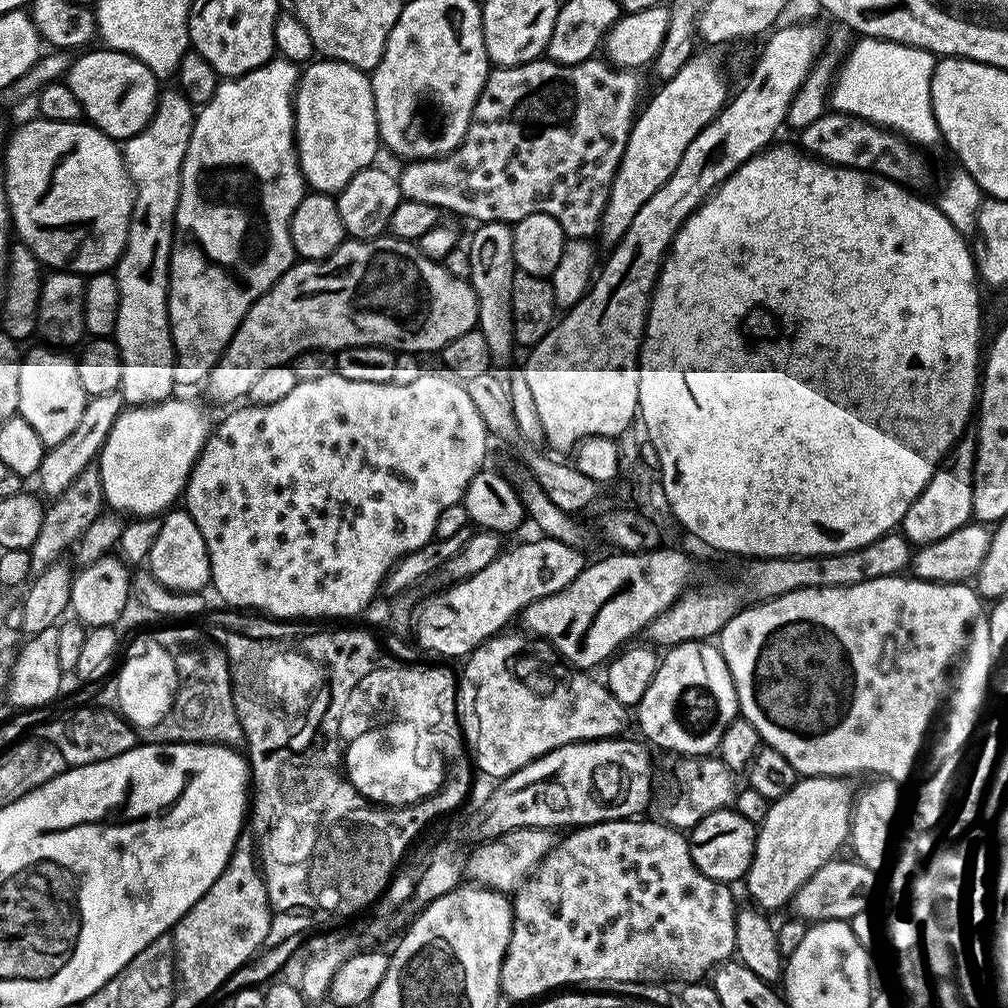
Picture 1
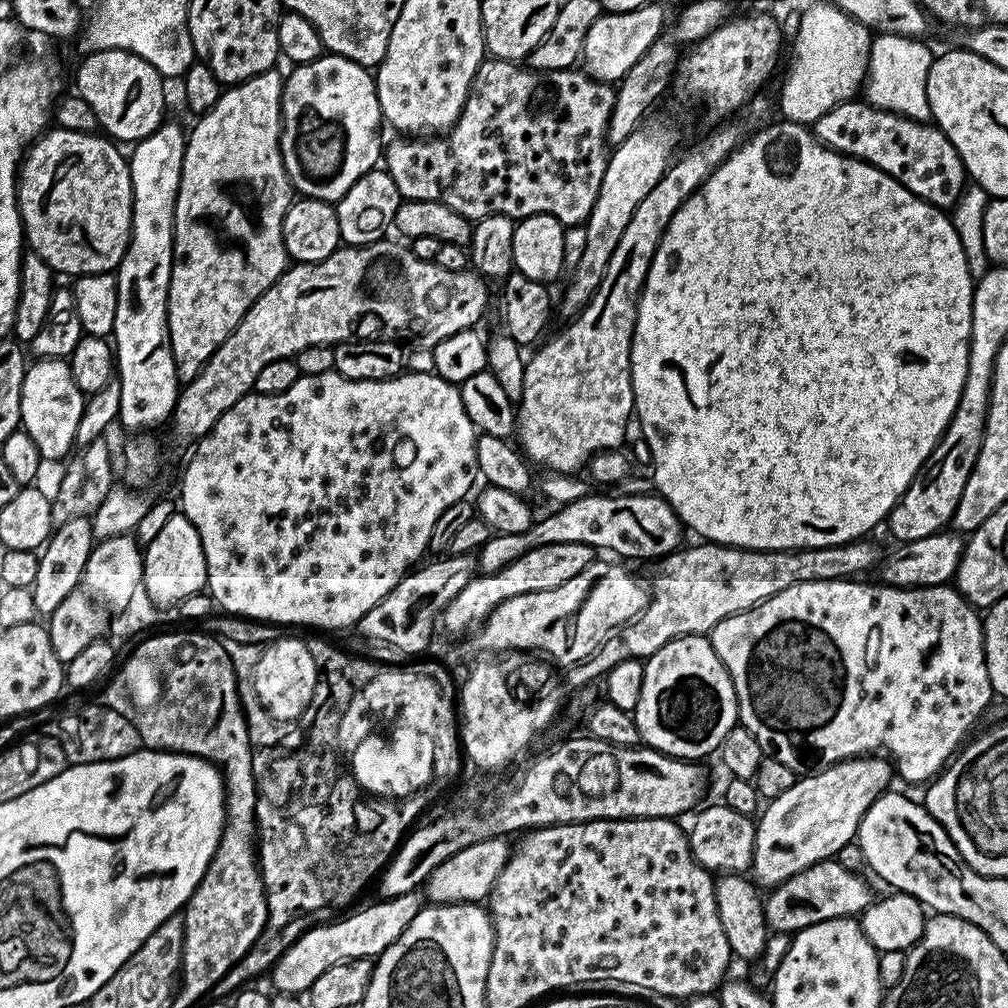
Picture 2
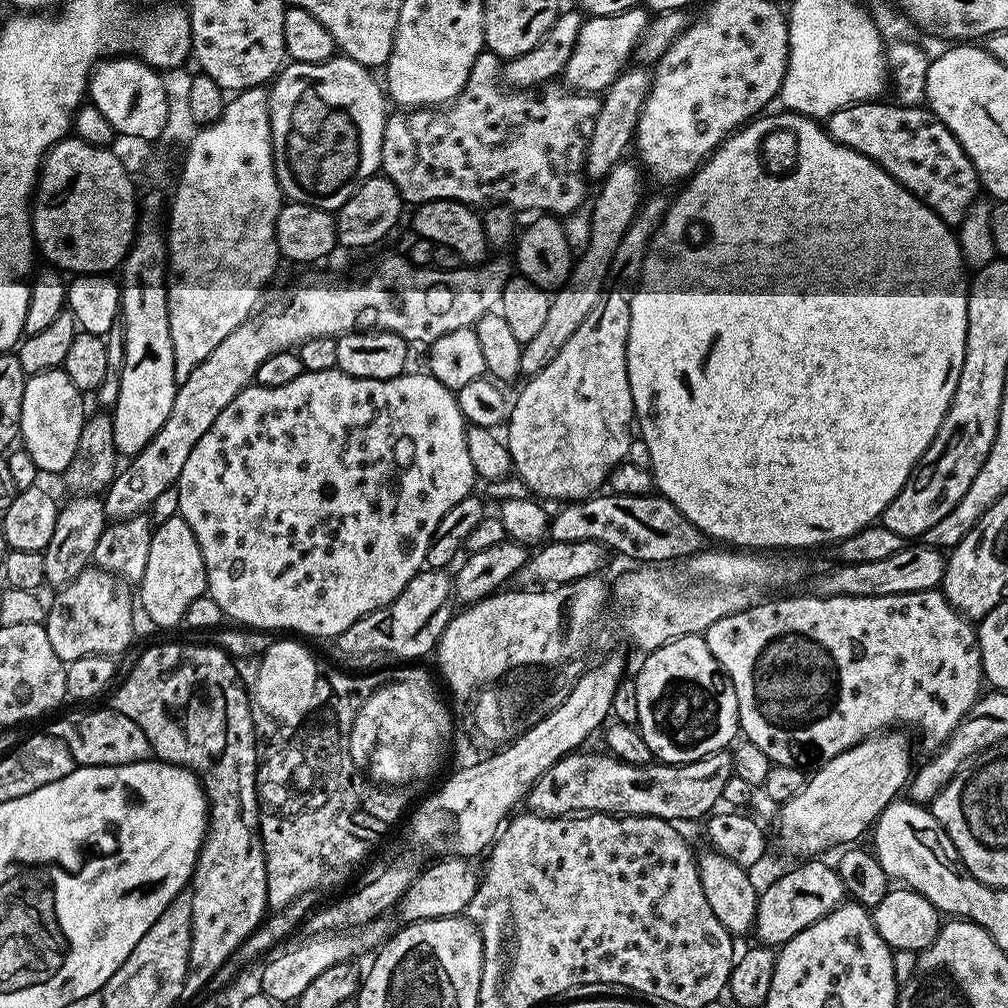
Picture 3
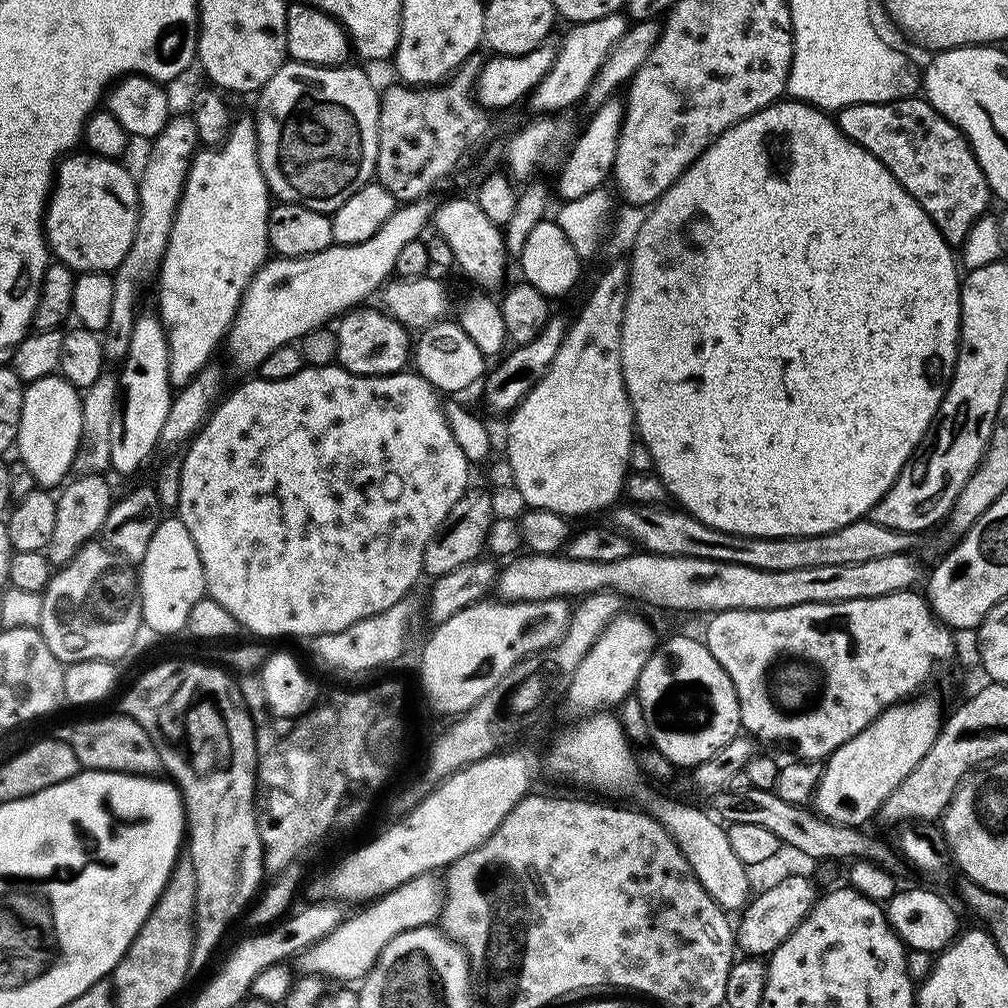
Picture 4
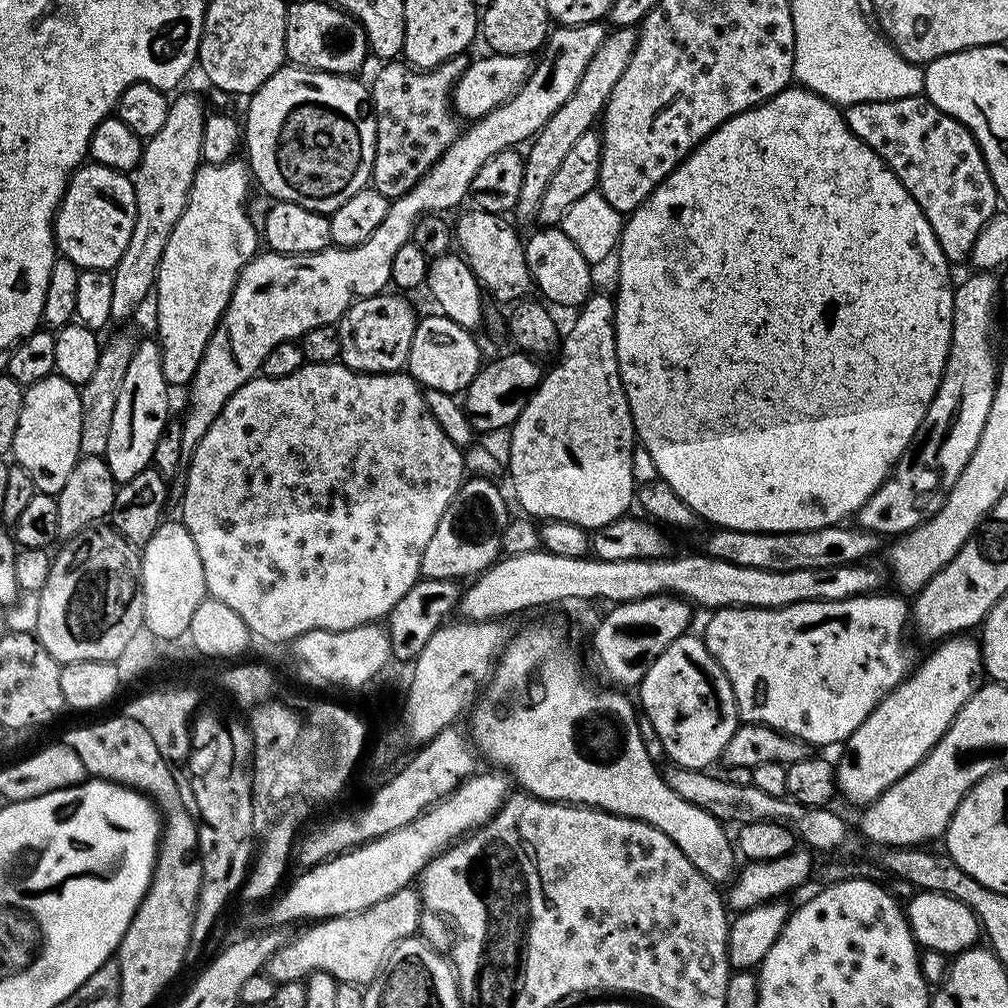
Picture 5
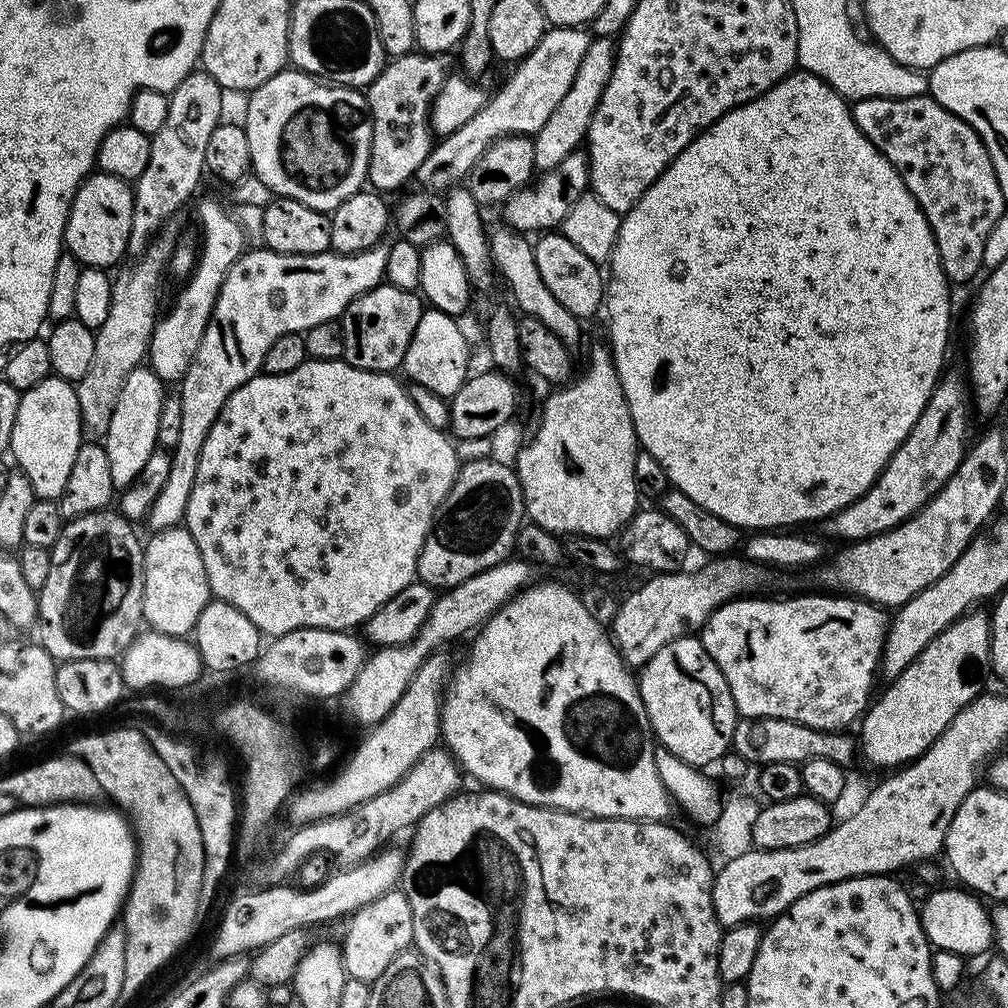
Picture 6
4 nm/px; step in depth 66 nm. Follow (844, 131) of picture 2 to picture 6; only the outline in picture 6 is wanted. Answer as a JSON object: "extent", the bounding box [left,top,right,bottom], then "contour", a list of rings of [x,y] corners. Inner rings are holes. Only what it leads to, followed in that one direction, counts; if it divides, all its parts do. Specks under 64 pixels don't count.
{"extent":[851,94,1006,285],"contour":[[[930,94],[908,98],[866,98],[865,100],[855,101],[851,105],[851,109],[852,117],[858,126],[858,130],[862,130],[862,134],[866,134],[866,138],[870,138],[870,142],[886,158],[886,162],[890,162],[890,166],[894,166],[894,170],[898,170],[902,182],[906,182],[906,190],[910,190],[914,202],[918,202],[926,222],[934,234],[934,242],[938,246],[938,254],[940,255],[940,265],[944,273],[948,275],[949,281],[953,285],[964,284],[967,280],[974,279],[976,275],[979,277],[984,268],[982,253],[986,250],[986,238],[989,237],[990,230],[994,230],[994,222],[998,222],[998,218],[1006,210],[1006,198],[1002,194],[1002,186],[998,186],[998,174],[994,170],[994,162],[990,162],[990,154],[986,150],[986,146],[979,134],[965,120],[958,118],[950,110],[942,107]]]}

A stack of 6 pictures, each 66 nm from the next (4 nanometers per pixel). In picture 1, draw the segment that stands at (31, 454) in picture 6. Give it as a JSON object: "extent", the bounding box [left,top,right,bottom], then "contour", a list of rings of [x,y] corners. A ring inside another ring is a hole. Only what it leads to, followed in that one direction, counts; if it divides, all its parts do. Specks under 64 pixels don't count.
{"extent":[18,346,90,446],"contour":[[[39,346],[20,361],[18,374],[19,416],[26,418],[38,438],[46,446],[51,446],[70,438],[74,426],[82,419],[82,410],[87,406],[90,397],[82,390],[82,381],[78,378],[78,366],[73,357],[68,357],[60,350],[49,350]]]}

